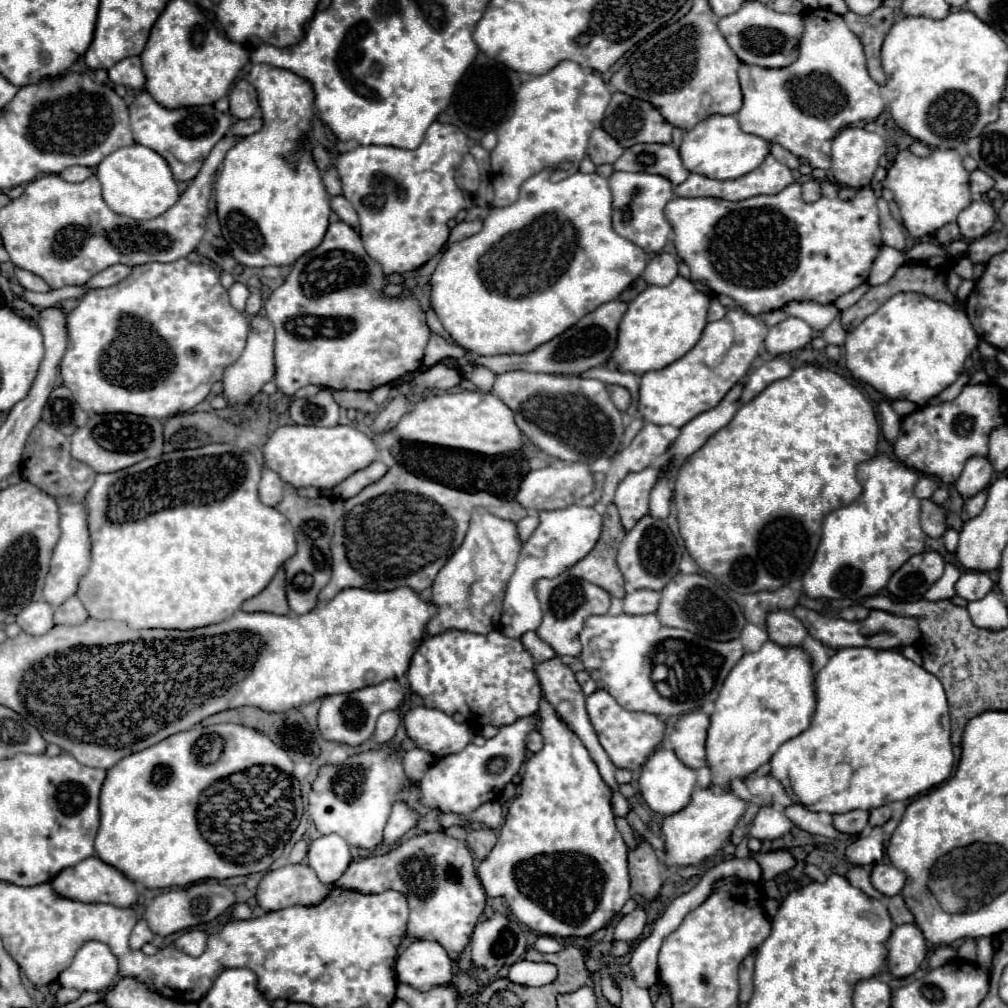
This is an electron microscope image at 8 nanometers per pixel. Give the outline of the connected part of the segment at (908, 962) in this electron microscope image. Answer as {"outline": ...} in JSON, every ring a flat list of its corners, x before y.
{"outline":[[898,925,888,939,888,971,894,977,916,973,926,959,926,939,916,925]]}

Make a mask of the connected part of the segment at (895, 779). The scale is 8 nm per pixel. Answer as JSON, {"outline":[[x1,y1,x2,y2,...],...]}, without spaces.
{"outline":[[858,647,858,649,840,649,836,651,826,667,822,667,816,675,814,681,814,693,816,693,816,711,812,717,810,727,800,733,798,737,786,741,770,759,770,775,778,779,786,791,794,795,794,799,804,805,810,811,826,811,826,813,848,813,854,809,876,809,882,805,888,805,892,801,906,801,912,799,920,793,926,793,928,789,944,783,954,765,954,755,952,755,952,743,950,743,950,715,948,715,948,701,944,695,942,683,928,671,924,671,920,665,908,661,902,657,898,651,882,651,882,649,870,649,870,647]]}

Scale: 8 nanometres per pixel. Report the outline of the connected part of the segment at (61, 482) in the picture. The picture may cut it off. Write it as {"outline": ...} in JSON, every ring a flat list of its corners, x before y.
{"outline":[[40,421,28,437,28,445,26,445,26,451,22,457,22,475,32,485,40,487,44,493,48,493,52,497,66,497,74,503,84,501,84,495,96,477,96,473,88,465,72,459,70,439,64,437,58,429,52,429,50,425,46,425,44,421]]}

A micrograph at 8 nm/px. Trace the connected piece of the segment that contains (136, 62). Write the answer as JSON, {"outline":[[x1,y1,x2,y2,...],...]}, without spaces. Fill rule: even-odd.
{"outline":[[126,57,120,63,116,63,110,71,110,81,116,85,124,85,130,89,142,89,144,87,144,73,140,65,140,57]]}

